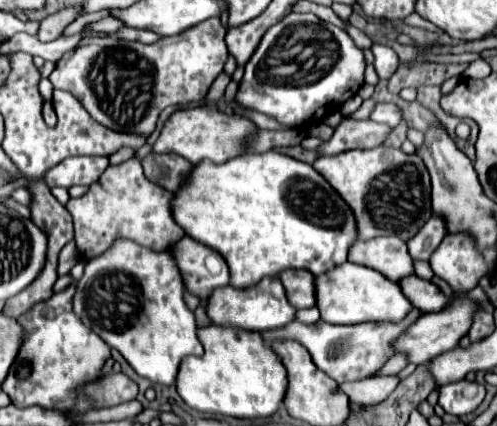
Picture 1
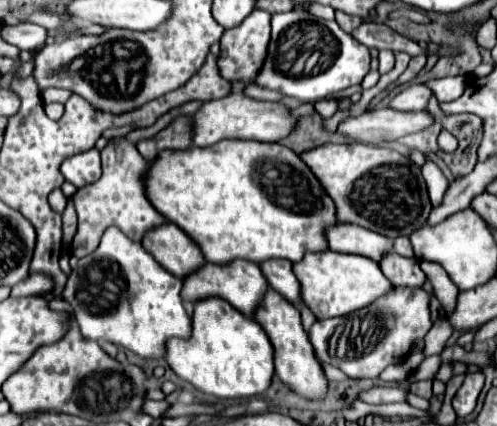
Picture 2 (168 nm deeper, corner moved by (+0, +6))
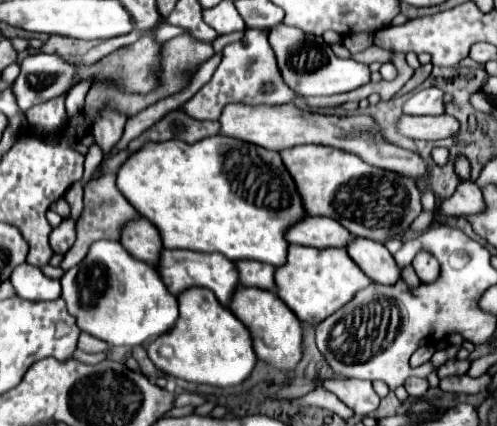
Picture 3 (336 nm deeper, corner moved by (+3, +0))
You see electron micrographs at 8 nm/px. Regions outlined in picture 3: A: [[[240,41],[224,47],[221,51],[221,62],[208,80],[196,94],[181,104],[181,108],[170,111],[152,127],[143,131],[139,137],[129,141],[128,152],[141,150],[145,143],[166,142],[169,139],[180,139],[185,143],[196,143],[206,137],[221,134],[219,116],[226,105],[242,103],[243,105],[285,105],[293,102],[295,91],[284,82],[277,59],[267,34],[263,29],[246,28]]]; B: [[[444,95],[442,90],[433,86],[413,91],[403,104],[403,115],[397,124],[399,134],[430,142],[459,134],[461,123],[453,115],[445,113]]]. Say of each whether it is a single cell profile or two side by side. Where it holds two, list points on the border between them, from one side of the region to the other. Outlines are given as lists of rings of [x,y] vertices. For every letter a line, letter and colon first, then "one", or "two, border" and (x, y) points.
A: two, border (181, 108), (196, 119), (218, 120)
B: two, border (444, 113), (436, 115), (403, 114)

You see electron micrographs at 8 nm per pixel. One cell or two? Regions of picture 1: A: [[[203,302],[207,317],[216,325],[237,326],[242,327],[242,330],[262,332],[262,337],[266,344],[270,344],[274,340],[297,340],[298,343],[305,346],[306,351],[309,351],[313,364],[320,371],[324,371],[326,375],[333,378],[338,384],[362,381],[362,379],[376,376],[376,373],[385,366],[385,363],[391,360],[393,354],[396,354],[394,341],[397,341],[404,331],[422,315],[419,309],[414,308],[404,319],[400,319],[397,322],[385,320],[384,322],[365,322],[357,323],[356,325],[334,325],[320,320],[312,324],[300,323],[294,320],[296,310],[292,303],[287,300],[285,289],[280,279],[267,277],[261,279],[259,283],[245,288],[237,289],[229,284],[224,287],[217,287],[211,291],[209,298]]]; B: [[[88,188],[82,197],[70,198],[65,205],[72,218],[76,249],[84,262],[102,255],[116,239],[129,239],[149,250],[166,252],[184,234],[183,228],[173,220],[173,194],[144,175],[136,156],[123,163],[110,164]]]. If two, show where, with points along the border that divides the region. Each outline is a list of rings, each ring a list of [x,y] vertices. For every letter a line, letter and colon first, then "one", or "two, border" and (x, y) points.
A: two, border (293, 321), (287, 322), (276, 329), (262, 332)
B: one

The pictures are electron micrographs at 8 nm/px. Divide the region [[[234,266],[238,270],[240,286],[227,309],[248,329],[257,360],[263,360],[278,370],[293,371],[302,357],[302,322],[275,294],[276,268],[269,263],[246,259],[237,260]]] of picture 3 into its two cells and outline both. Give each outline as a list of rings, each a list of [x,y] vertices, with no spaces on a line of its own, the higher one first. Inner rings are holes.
[[[241,259],[234,262],[238,270],[239,284],[245,287],[259,287],[259,290],[275,292],[274,274],[276,268],[269,263]]]
[[[240,285],[227,309],[248,329],[257,360],[263,360],[278,370],[293,371],[297,367],[302,357],[302,322],[275,292]]]

